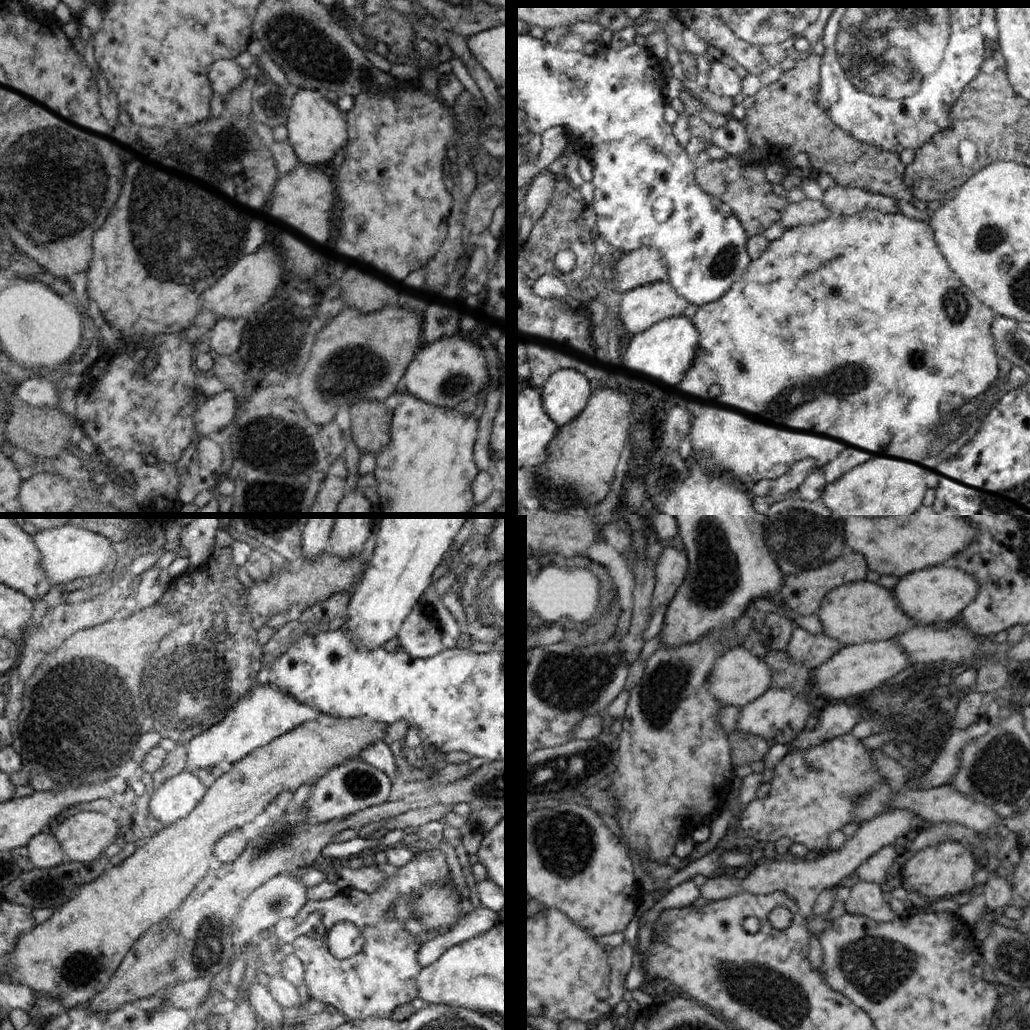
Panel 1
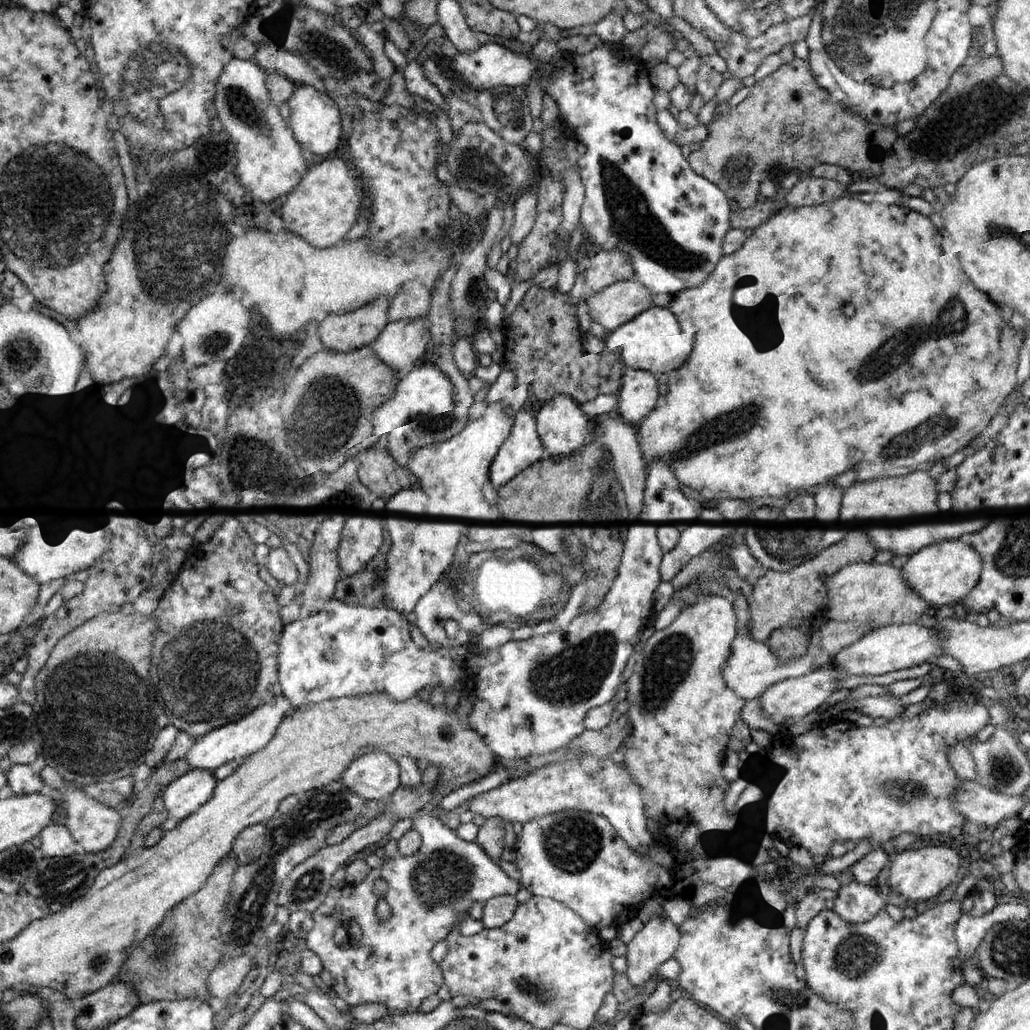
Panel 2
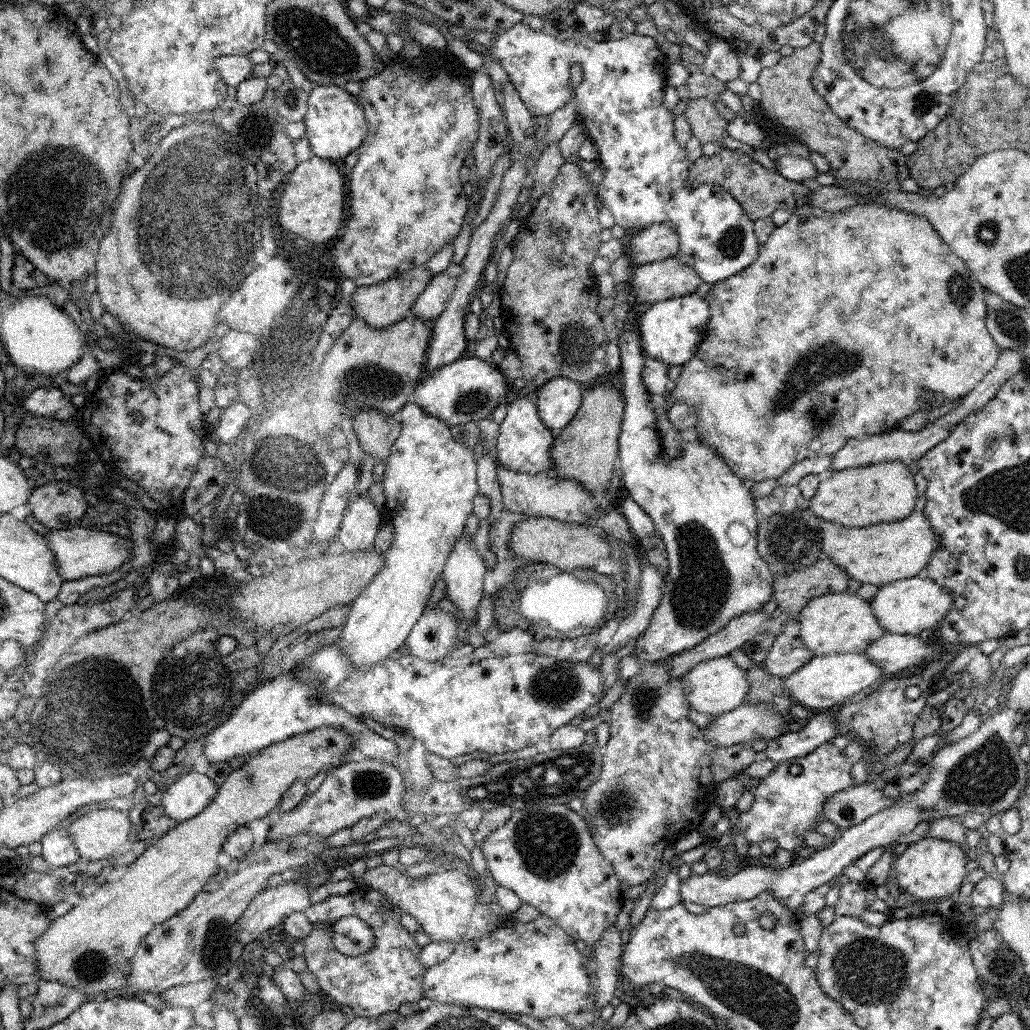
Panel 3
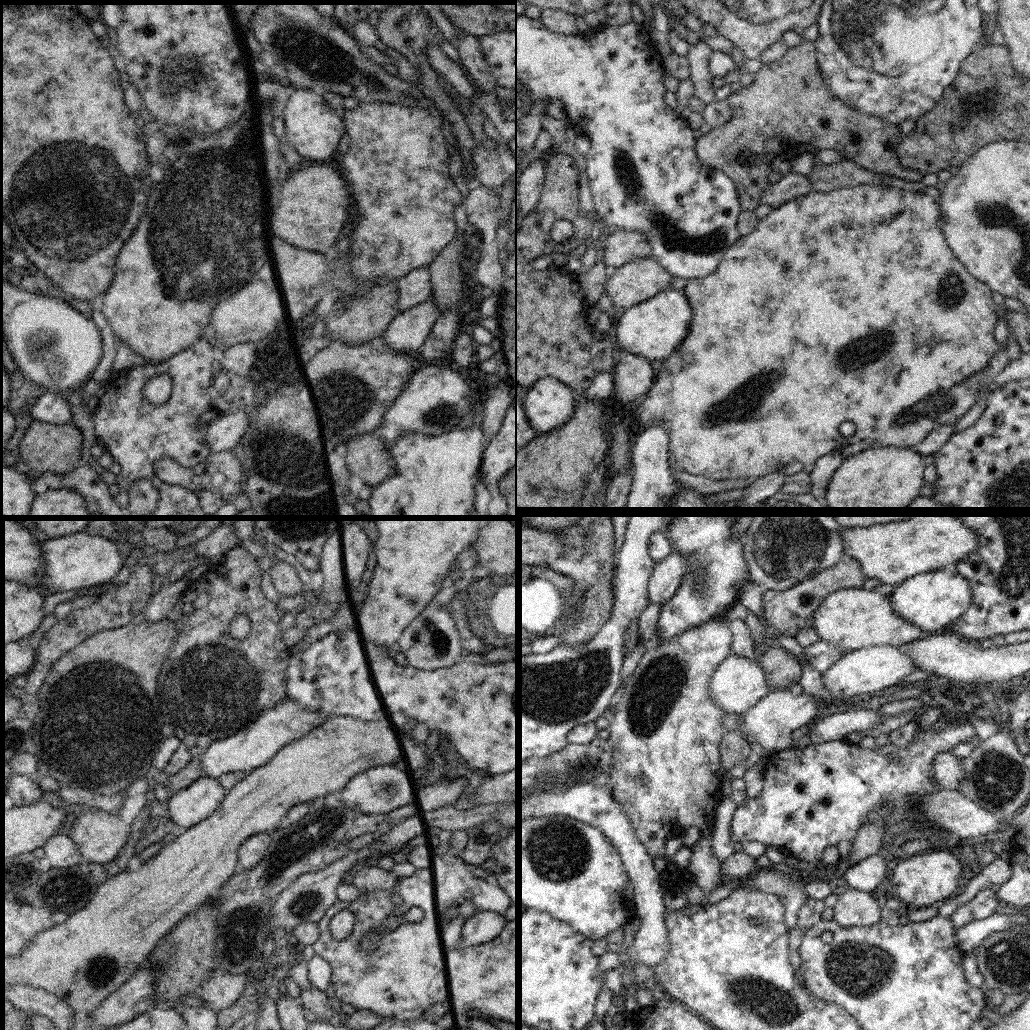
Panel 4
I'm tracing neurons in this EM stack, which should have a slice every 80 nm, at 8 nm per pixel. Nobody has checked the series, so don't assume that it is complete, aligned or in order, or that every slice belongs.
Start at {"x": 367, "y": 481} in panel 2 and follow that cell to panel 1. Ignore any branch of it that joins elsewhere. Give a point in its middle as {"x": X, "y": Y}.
{"x": 372, "y": 423}

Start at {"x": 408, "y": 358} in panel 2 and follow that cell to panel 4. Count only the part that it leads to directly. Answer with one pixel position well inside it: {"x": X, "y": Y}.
{"x": 409, "y": 331}

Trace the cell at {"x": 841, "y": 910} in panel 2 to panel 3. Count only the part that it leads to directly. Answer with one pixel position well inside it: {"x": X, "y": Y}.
{"x": 852, "y": 903}

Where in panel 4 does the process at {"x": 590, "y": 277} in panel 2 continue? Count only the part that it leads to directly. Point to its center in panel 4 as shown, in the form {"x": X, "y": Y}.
{"x": 622, "y": 248}

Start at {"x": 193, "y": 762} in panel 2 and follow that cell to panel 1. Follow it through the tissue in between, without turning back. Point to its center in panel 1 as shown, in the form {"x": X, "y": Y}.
{"x": 265, "y": 714}

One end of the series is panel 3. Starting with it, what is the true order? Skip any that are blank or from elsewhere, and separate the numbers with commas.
3, 1, 4, 2

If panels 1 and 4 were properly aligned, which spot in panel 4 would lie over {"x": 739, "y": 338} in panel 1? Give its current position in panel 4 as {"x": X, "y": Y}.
{"x": 738, "y": 312}

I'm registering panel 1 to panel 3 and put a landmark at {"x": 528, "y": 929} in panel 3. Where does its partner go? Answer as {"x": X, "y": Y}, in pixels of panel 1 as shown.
{"x": 540, "y": 927}

